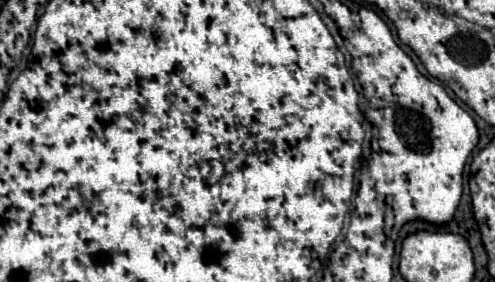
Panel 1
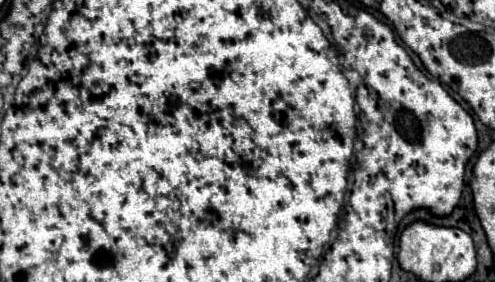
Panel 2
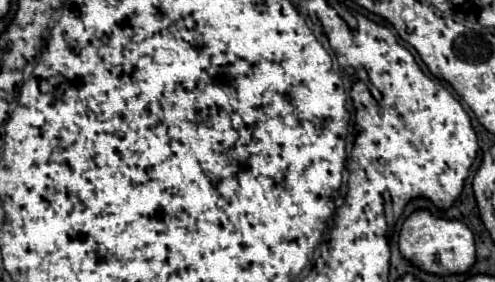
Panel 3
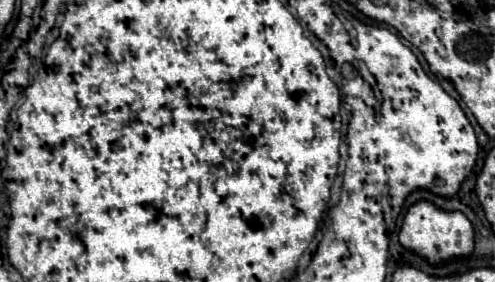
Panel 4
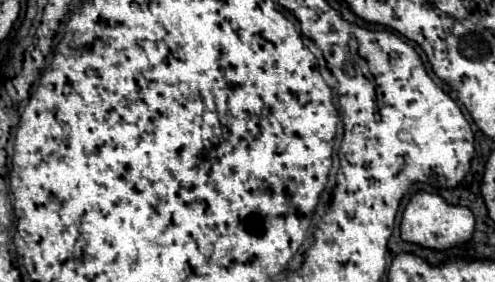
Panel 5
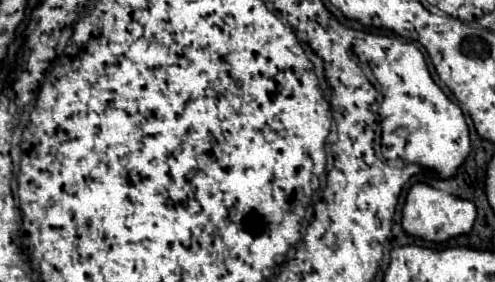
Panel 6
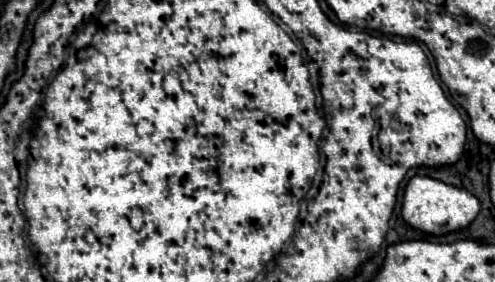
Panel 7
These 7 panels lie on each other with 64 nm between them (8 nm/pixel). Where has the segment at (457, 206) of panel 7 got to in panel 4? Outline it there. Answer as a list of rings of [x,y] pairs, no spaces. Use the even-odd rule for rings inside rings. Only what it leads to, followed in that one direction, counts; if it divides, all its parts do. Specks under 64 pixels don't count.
[[[426,200],[410,206],[398,238],[406,250],[426,258],[432,266],[440,266],[444,260],[452,258],[470,258],[474,250],[474,230],[470,220],[462,212],[444,212]]]

